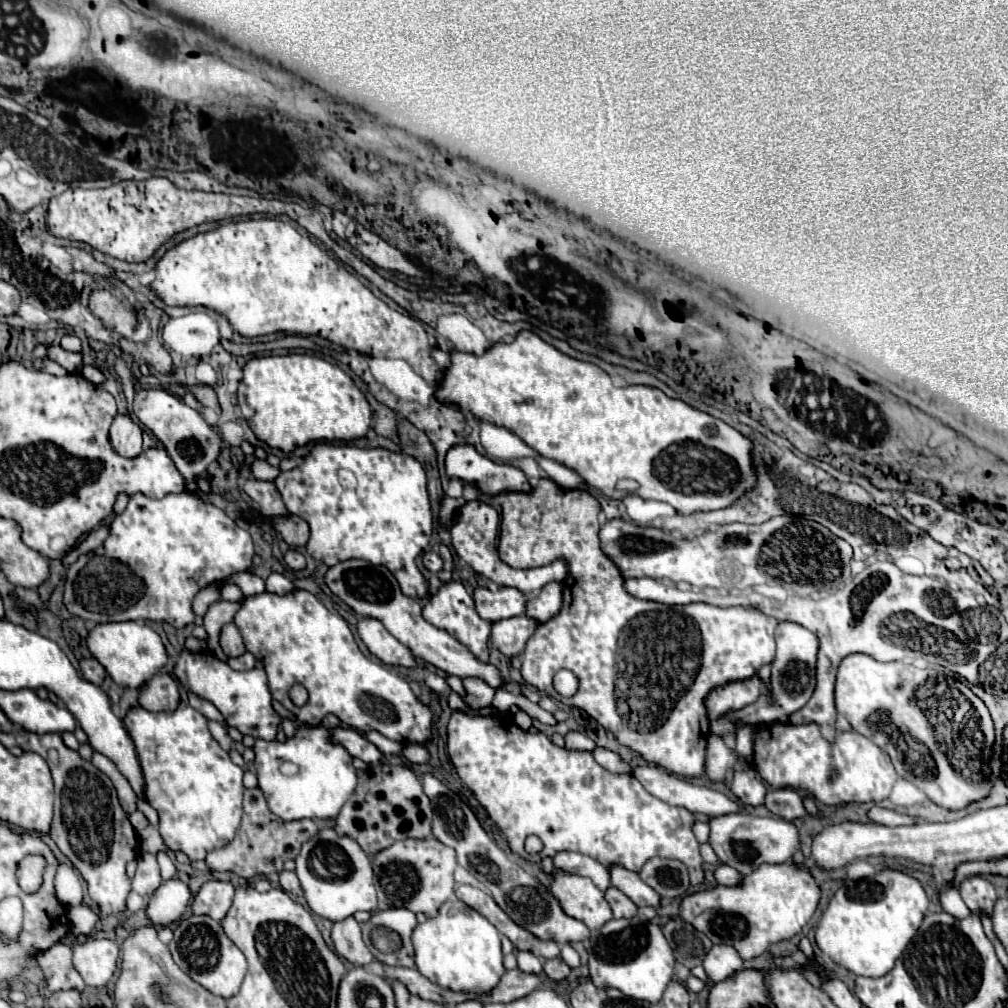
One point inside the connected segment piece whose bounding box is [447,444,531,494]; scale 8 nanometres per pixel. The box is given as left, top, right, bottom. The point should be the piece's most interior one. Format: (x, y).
(466, 464)

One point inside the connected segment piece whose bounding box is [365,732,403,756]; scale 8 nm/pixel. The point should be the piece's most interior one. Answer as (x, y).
(387, 746)

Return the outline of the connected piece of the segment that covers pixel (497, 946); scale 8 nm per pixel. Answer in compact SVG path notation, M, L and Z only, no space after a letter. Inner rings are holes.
M447 900L435 918L417 924L411 936L417 970L439 986L459 992L487 992L503 976L503 954L499 932L487 918L461 900Z

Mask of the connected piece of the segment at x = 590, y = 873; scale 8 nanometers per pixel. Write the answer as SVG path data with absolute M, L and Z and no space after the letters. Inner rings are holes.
M559 852L559 854L555 854L553 862L555 862L555 868L559 868L559 870L591 878L593 884L601 890L607 890L611 884L609 870L591 856L585 856L579 852Z

